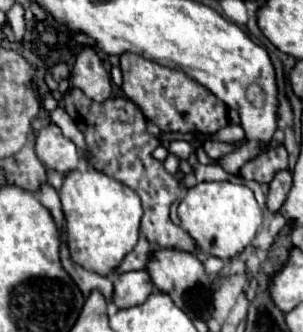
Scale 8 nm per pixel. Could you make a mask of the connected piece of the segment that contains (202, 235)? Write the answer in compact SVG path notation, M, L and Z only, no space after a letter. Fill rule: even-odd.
M200 182L188 188L178 206L178 216L182 220L182 228L194 238L200 250L222 260L230 260L242 252L262 224L262 208L258 206L252 190L232 182Z

